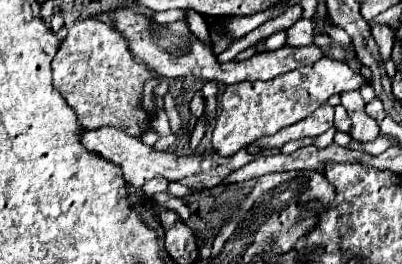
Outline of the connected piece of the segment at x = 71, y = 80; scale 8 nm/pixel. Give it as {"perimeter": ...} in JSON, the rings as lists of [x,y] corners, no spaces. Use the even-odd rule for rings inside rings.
{"perimeter":[[[89,18],[83,22],[75,22],[69,28],[67,38],[61,42],[59,52],[53,60],[53,82],[55,88],[63,94],[67,104],[75,110],[79,124],[83,128],[99,128],[99,126],[119,126],[123,130],[131,130],[131,134],[141,136],[141,128],[149,126],[155,116],[155,94],[153,88],[159,82],[143,62],[131,58],[127,40],[109,24]]]}

